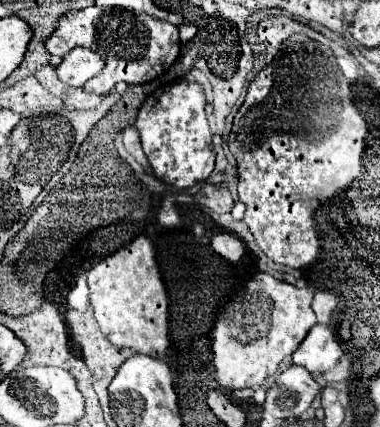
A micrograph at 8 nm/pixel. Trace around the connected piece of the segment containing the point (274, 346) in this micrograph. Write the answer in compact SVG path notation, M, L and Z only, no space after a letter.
M260 272L248 276L232 300L222 304L212 330L212 364L216 382L226 390L267 388L266 378L278 372L280 362L290 356L316 324L312 312L312 292Z

